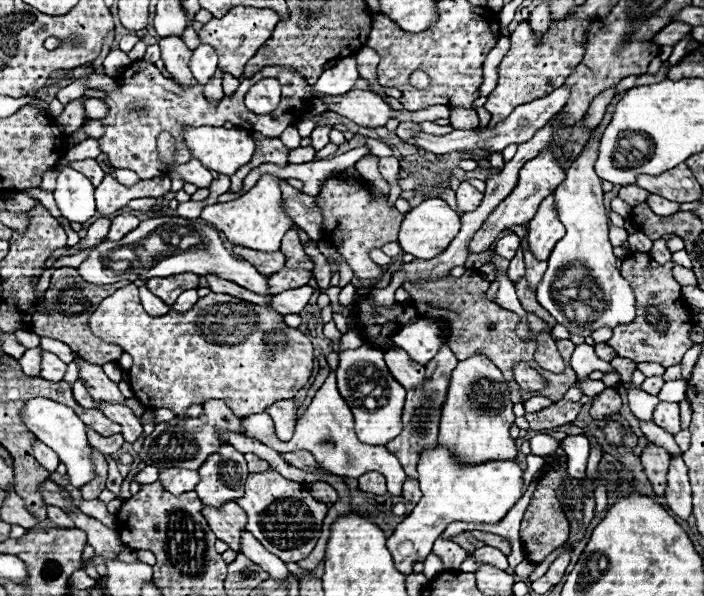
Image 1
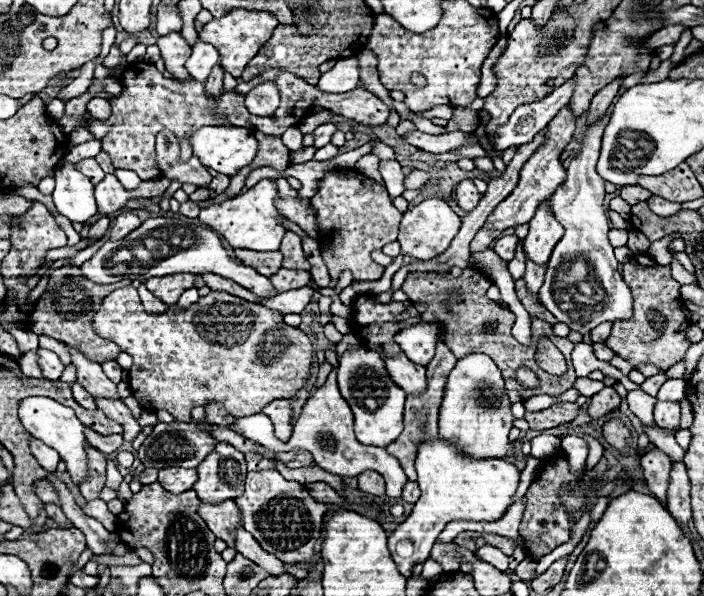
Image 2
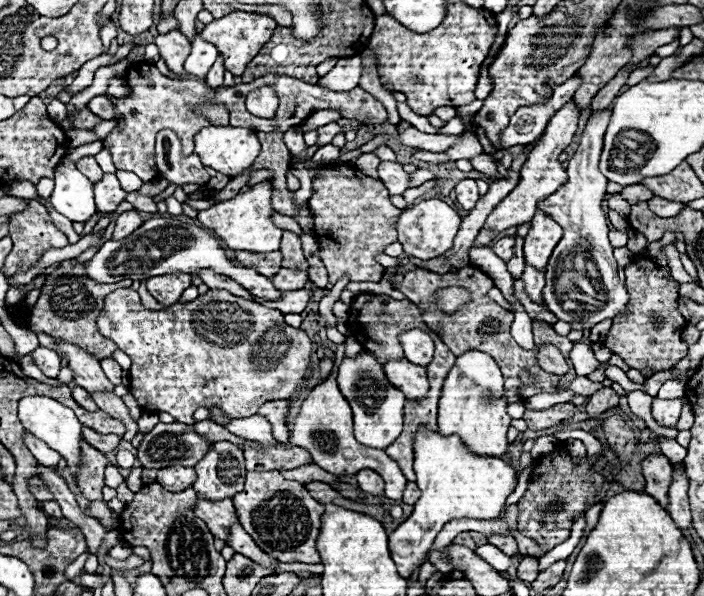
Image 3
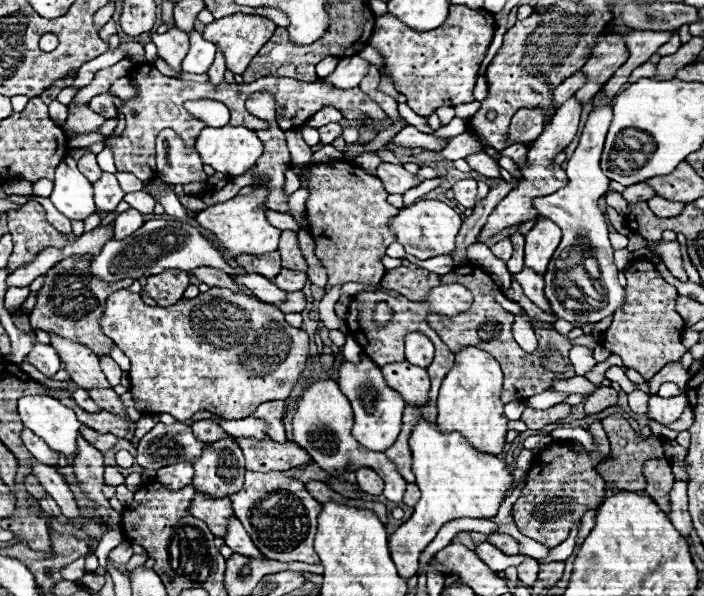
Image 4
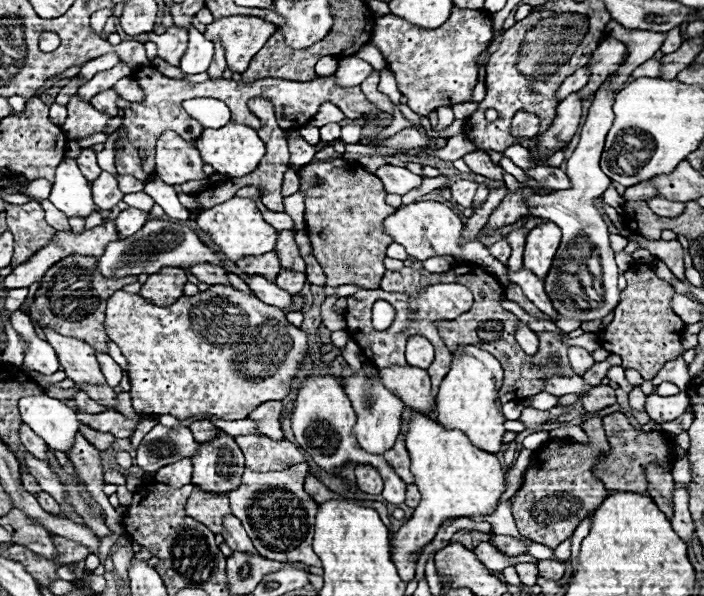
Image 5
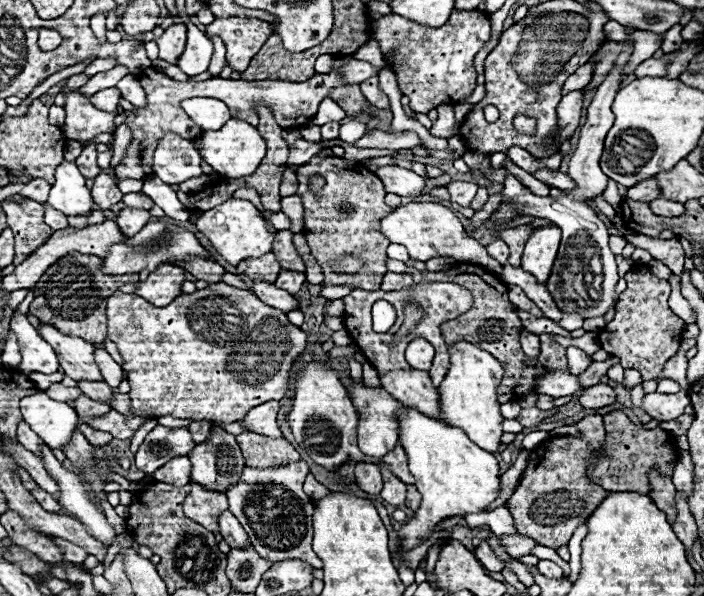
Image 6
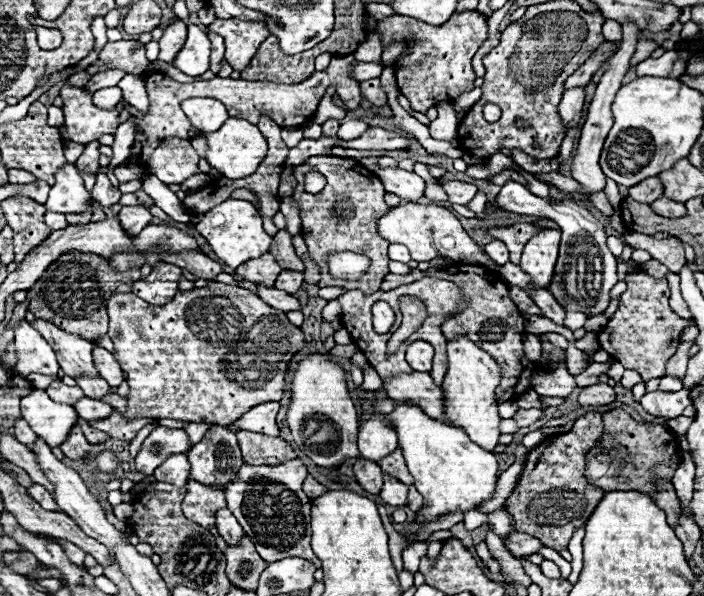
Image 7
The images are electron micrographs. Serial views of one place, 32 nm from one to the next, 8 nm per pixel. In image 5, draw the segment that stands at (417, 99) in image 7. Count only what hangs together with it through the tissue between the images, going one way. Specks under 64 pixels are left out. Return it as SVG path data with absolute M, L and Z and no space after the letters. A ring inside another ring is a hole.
M452 8L448 22L440 28L416 28L400 20L398 16L386 14L374 22L372 42L380 48L386 58L386 68L396 76L398 90L408 98L408 106L428 116L438 106L454 106L470 102L476 86L476 58L492 40L492 14L486 10Z

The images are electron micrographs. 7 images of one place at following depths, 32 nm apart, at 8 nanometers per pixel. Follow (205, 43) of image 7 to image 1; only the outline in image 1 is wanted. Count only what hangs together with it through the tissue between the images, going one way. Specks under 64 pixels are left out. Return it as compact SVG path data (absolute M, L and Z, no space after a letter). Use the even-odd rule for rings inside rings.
M200 44L198 48L194 48L194 54L188 62L188 68L200 84L206 84L212 78L214 70L216 70L216 64L218 64L216 50L208 44Z

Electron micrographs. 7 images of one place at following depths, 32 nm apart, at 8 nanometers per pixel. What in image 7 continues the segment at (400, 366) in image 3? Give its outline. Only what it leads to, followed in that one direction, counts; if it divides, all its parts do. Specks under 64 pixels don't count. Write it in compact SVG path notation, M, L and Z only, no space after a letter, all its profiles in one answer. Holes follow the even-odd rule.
M412 372L412 374L394 376L388 382L384 382L384 388L388 390L388 394L392 398L416 404L428 416L450 424L450 420L444 412L442 386L436 384L428 372Z

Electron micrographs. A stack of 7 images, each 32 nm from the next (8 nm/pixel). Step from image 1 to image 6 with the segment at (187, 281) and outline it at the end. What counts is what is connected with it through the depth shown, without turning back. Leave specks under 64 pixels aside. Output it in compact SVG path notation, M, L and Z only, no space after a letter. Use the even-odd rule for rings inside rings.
M162 264L156 272L152 272L144 282L136 284L136 294L148 300L150 304L164 306L170 304L184 282L184 270L172 264Z

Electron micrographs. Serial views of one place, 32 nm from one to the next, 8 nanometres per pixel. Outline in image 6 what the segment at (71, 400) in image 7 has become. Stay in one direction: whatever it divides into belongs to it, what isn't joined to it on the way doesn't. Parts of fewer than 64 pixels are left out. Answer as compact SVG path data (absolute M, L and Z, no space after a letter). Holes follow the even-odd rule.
M56 382L52 384L48 390L46 390L48 396L52 396L52 400L60 400L60 402L74 402L76 396L80 396L80 388L68 388L68 386L62 386L62 382Z

